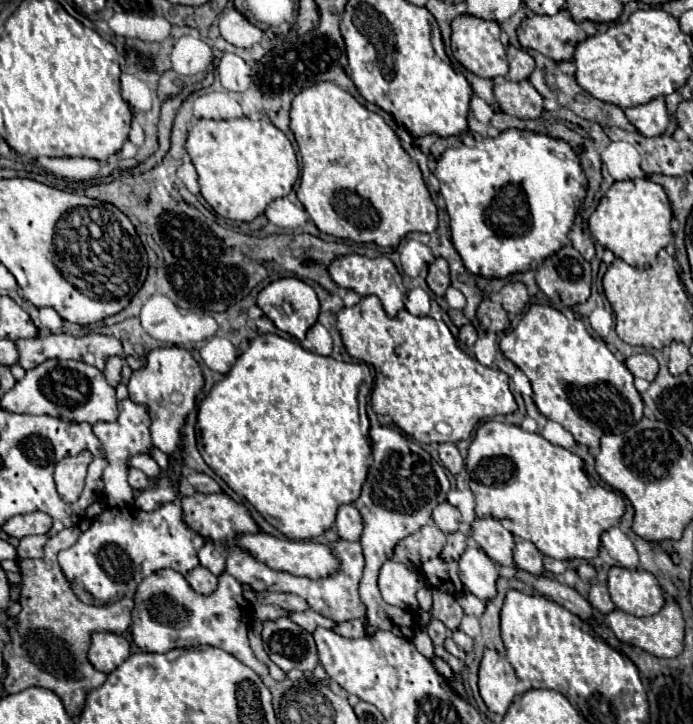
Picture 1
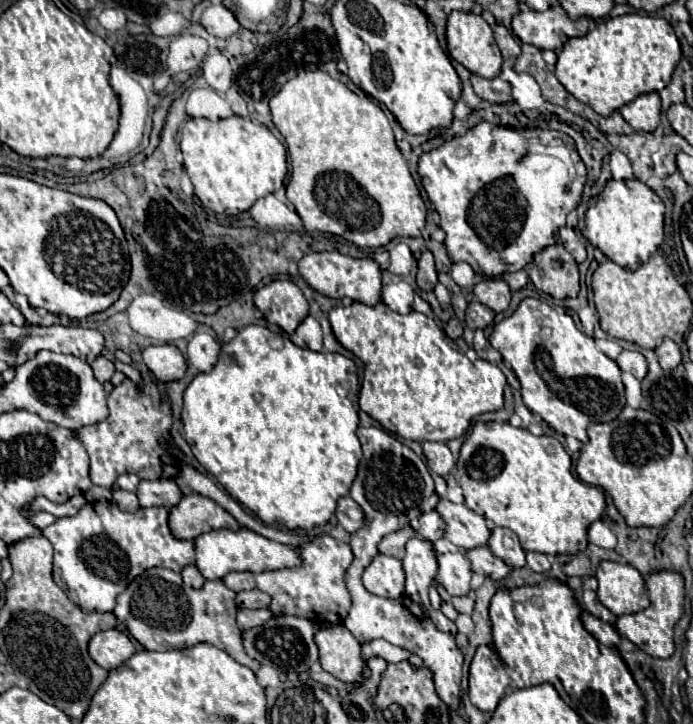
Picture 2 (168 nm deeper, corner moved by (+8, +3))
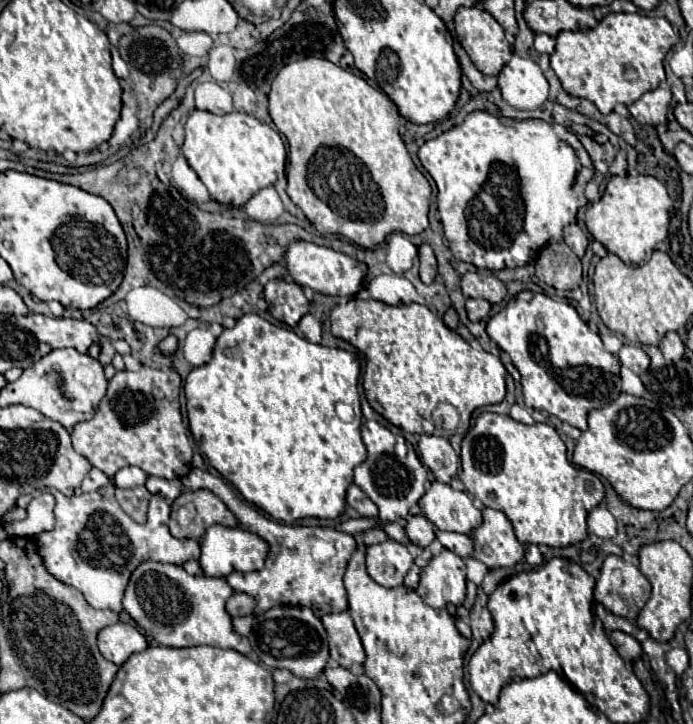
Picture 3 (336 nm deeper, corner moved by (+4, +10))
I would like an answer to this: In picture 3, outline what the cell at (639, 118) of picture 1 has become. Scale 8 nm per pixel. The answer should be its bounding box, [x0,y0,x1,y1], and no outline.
[628,88,672,126]

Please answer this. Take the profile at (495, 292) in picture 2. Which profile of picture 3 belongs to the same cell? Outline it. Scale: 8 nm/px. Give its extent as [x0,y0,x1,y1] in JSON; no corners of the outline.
[460,272,506,304]

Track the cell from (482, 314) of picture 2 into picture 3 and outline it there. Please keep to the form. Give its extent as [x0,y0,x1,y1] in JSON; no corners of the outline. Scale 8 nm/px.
[466,298,490,322]

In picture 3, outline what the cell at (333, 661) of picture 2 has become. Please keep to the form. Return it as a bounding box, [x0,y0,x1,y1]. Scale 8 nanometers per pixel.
[322,612,365,668]

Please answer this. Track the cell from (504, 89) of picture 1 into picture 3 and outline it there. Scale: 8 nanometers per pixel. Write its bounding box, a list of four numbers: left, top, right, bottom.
[454,42,496,92]

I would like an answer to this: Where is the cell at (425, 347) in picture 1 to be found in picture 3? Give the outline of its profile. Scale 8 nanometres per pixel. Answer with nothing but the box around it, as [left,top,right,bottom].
[332,298,506,434]

